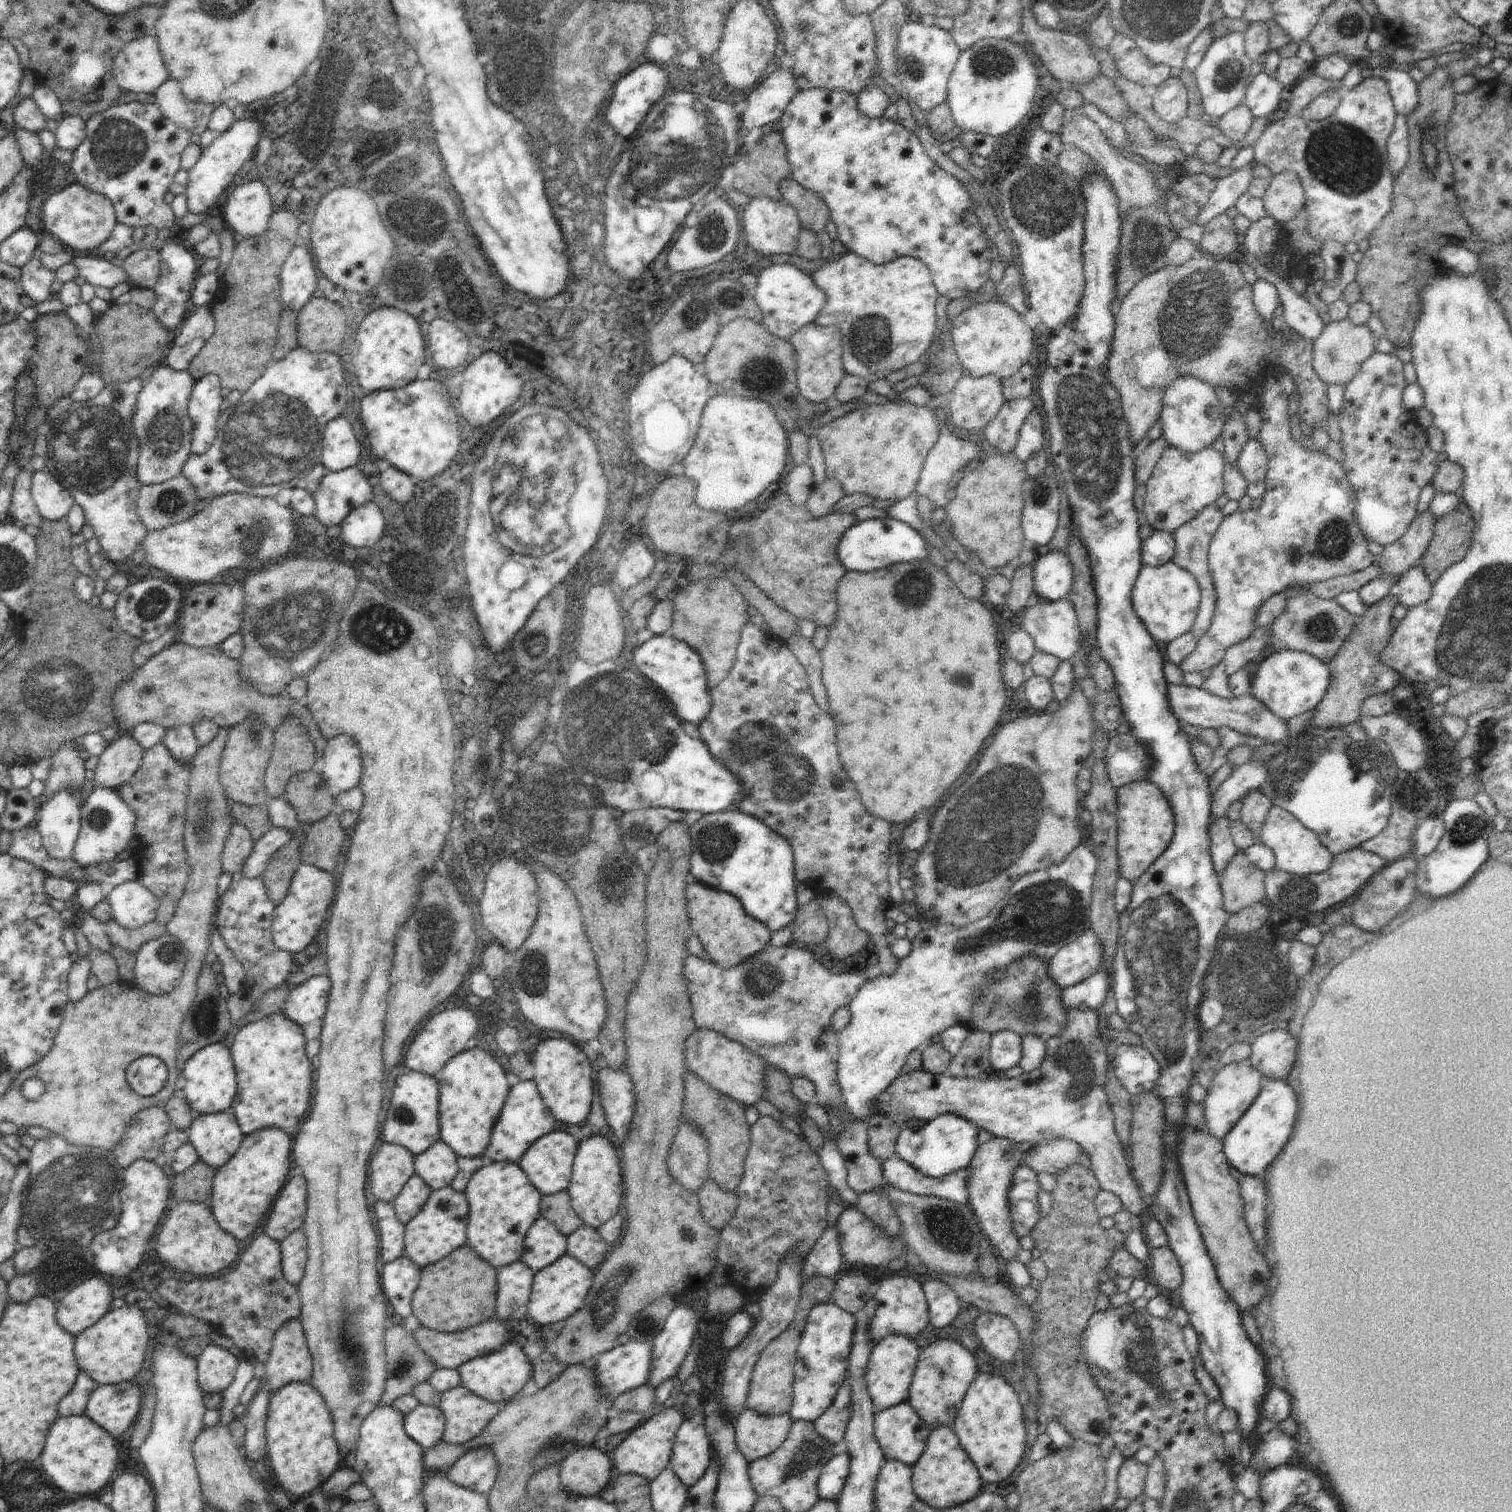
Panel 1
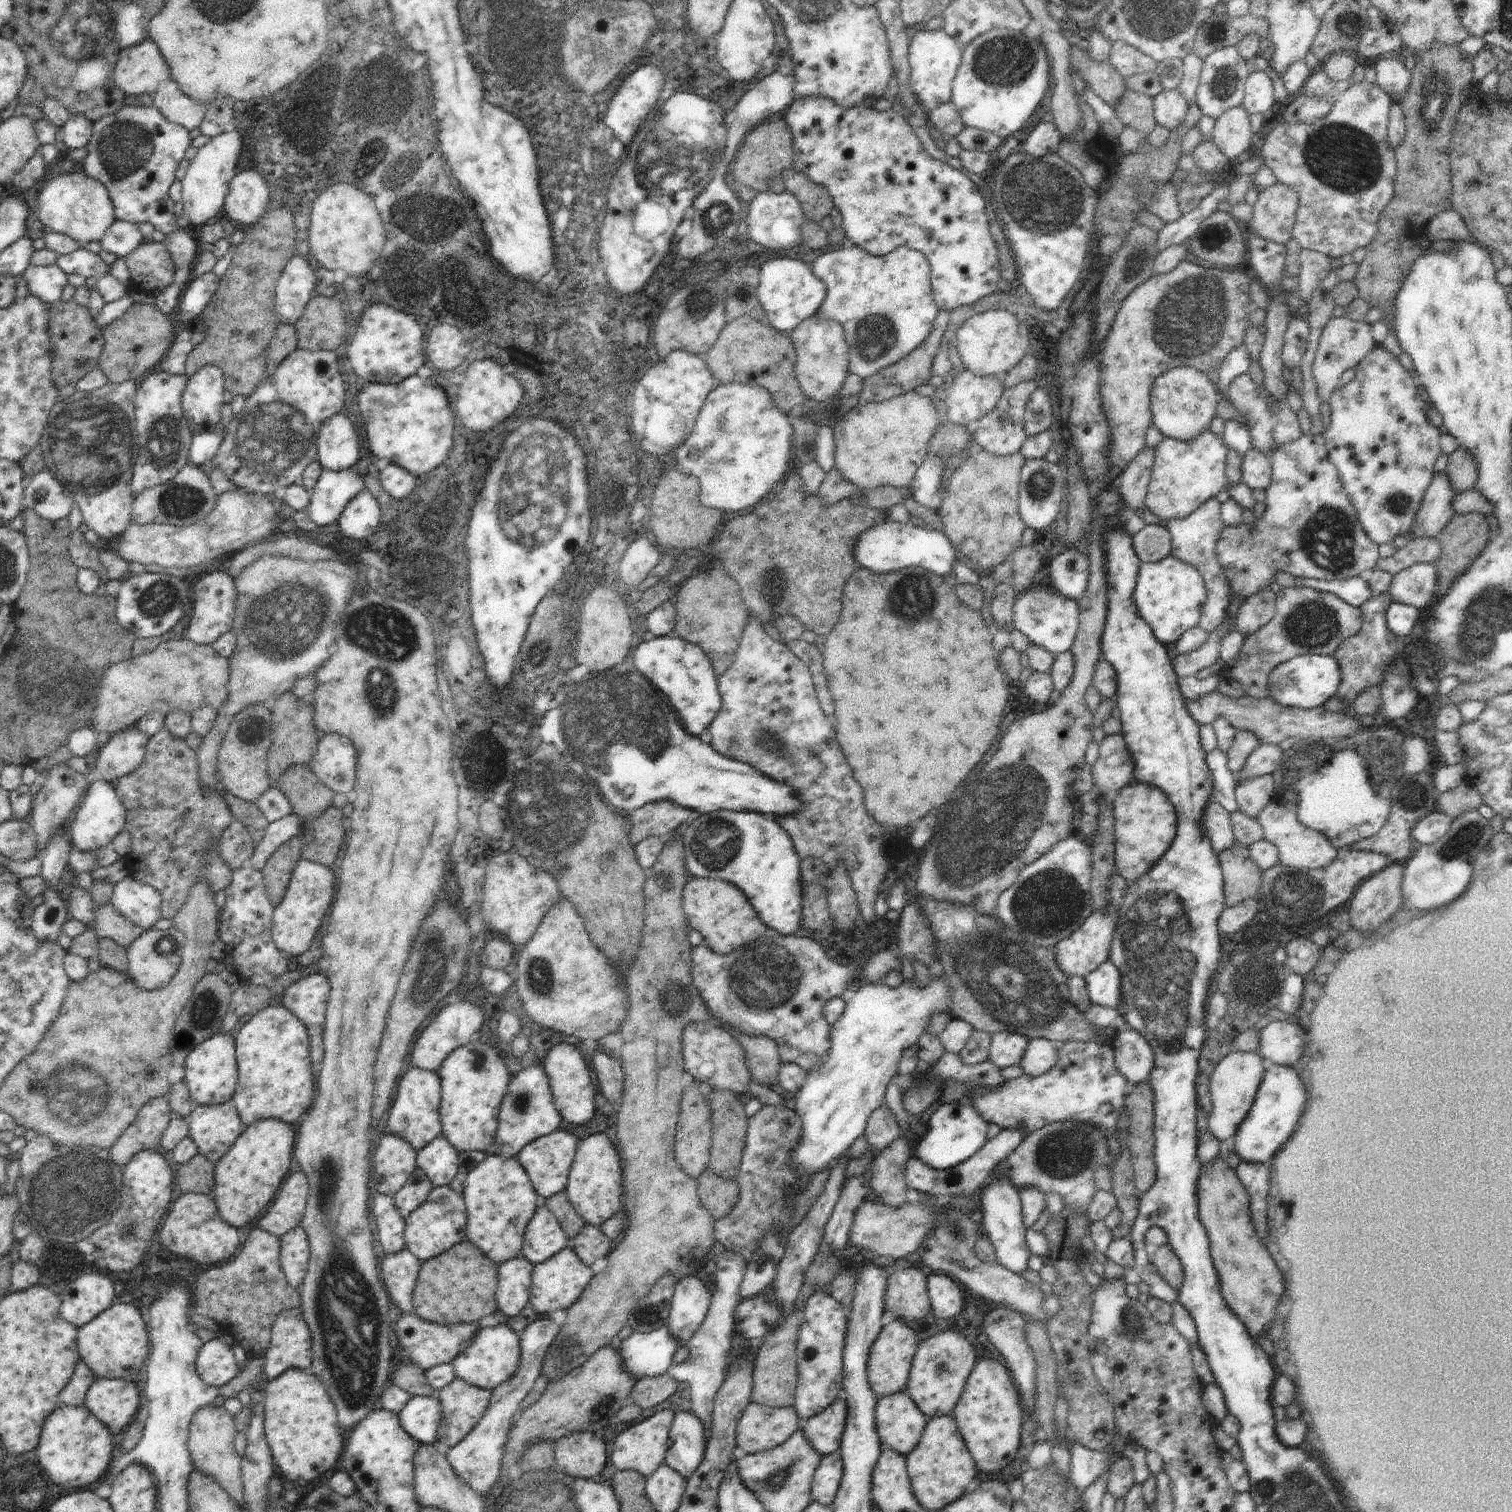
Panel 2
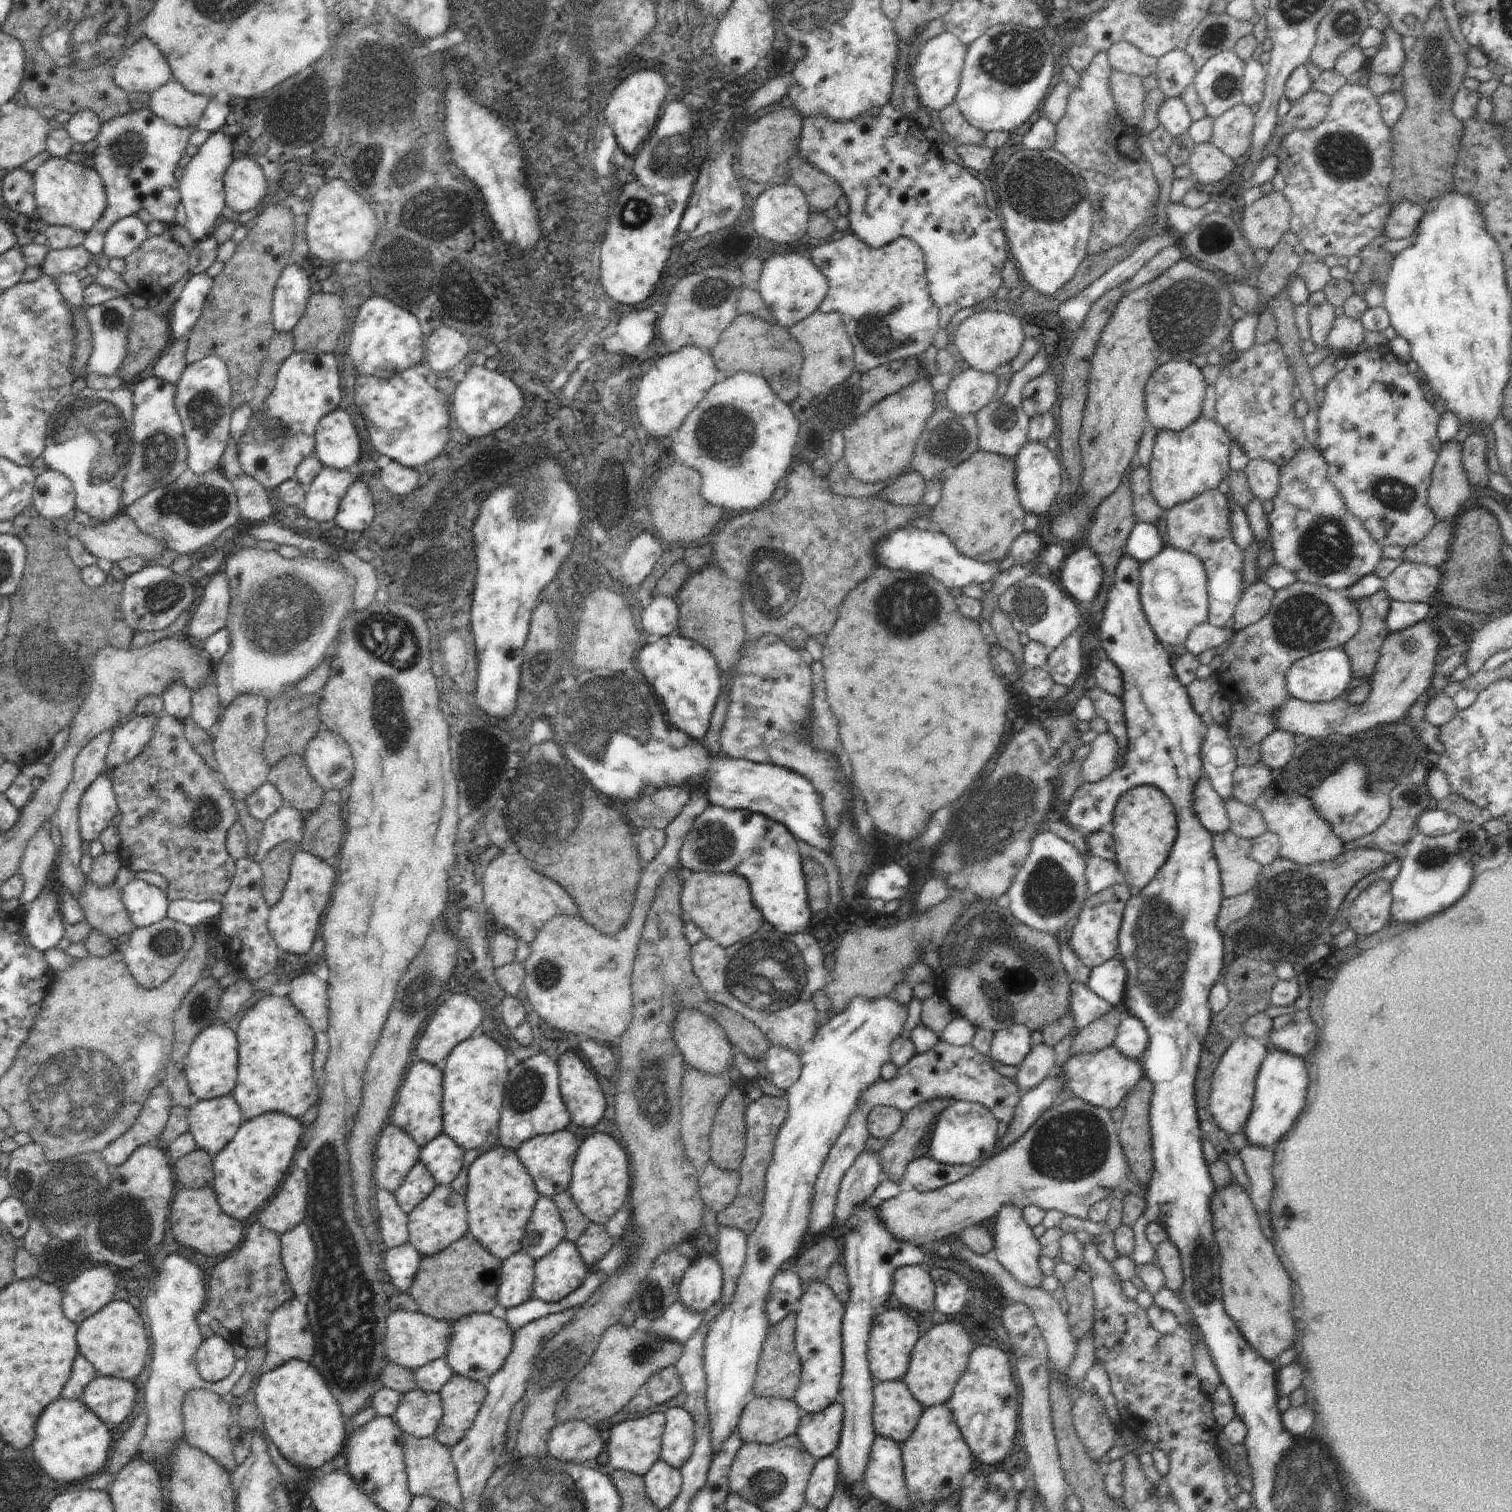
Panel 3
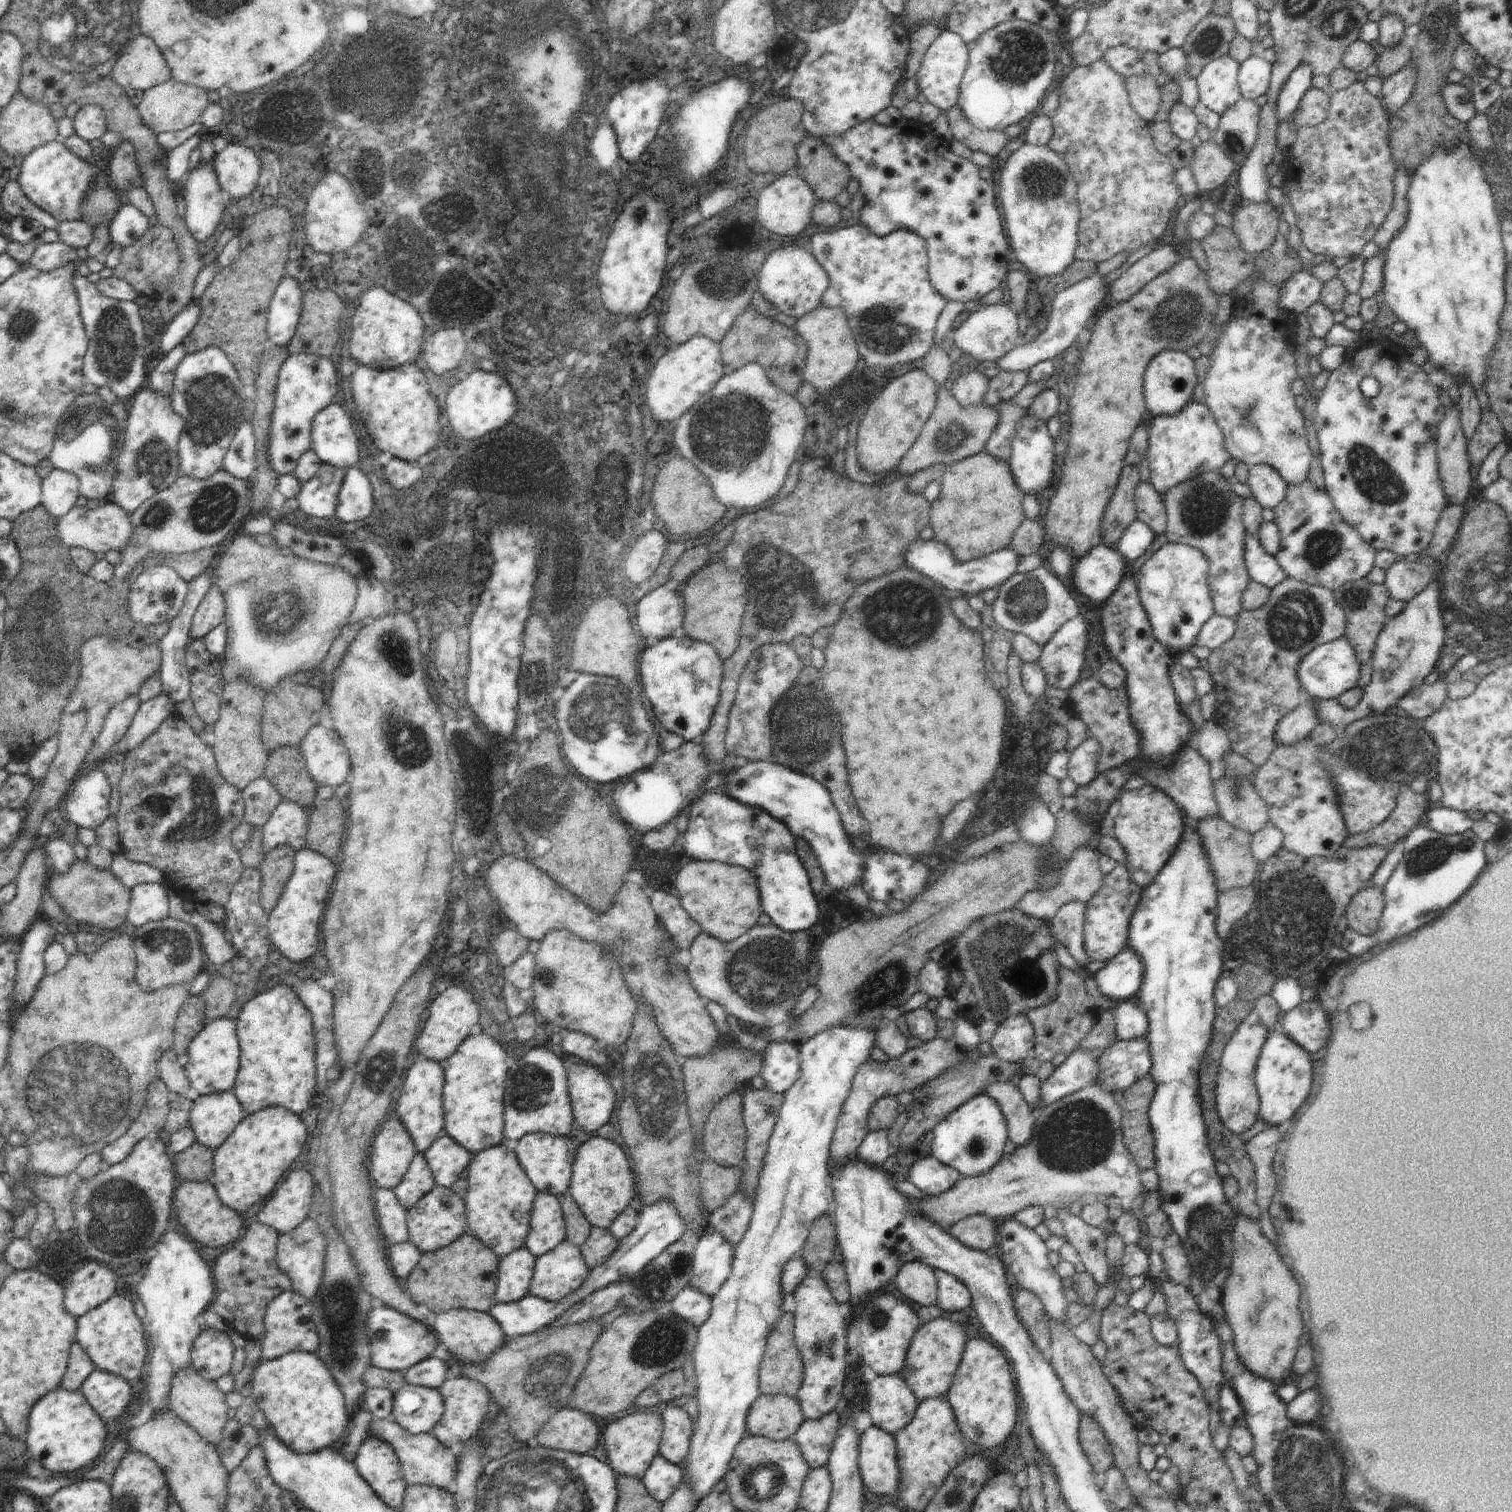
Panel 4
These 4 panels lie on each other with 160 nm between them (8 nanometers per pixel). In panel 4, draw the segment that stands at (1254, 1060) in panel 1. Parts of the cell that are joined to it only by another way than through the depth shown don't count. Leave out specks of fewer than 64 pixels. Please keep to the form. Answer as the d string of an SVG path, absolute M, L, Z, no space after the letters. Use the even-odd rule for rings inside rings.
M1316 998L1289 1010L1279 1028L1310 1056L1324 1047L1331 1036L1328 1017Z

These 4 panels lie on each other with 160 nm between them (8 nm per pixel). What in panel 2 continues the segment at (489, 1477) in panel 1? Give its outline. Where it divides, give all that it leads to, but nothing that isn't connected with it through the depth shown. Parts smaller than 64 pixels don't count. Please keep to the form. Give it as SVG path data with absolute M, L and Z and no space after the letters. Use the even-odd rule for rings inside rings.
M540 1318L526 1326L524 1331L519 1334L520 1364L518 1364L516 1374L491 1391L490 1406L484 1412L480 1422L474 1426L462 1442L458 1442L447 1452L448 1462L450 1462L456 1474L480 1496L487 1495L497 1482L497 1478L501 1476L504 1446L508 1442L508 1434L510 1434L510 1428L512 1428L514 1422L514 1412L523 1404L524 1398L538 1380L538 1376L541 1375L544 1358L550 1344L560 1332L560 1327L561 1324L554 1322L552 1318Z

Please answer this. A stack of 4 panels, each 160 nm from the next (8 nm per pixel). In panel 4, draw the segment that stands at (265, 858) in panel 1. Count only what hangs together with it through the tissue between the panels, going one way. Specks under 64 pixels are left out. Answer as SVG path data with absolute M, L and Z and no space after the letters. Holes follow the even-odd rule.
M280 801L280 804L276 806L274 812L263 826L262 850L264 850L265 854L270 852L273 848L282 845L291 846L295 851L304 848L307 842L306 835L309 815L309 809L302 808L294 801Z

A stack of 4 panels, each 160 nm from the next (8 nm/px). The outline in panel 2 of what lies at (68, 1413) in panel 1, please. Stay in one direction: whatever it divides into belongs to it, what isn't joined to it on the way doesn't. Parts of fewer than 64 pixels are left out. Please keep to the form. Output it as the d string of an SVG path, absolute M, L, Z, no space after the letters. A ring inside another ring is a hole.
M79 1361L78 1364L76 1364L74 1375L70 1378L70 1382L68 1382L66 1387L60 1392L56 1400L56 1407L83 1406L86 1394L96 1380L97 1377L92 1373L92 1370L90 1370L84 1362Z

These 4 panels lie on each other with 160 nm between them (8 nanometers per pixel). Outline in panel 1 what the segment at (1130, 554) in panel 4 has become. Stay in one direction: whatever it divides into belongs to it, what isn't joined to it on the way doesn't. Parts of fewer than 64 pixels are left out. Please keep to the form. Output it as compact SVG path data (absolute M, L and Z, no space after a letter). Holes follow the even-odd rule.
M1156 531L1142 541L1141 557L1144 565L1151 567L1164 566L1172 561L1175 553L1175 540L1168 531Z

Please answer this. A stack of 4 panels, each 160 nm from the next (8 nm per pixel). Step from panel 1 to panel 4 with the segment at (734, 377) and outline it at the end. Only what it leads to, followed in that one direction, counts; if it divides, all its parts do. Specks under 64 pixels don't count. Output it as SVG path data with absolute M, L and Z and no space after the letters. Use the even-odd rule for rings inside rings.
M748 309L736 319L720 344L726 375L732 374L745 364L758 363L765 370L766 376L789 395L795 395L804 383L803 368L807 357L807 344L793 326L787 327L757 310Z

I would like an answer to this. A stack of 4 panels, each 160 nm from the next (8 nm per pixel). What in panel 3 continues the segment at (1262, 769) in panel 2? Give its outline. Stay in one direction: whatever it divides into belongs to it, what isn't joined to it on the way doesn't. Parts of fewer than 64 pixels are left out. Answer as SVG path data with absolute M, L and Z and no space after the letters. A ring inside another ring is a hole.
M1274 730L1262 742L1259 748L1260 762L1271 772L1282 771L1294 764L1292 754L1296 744L1293 734L1288 731Z

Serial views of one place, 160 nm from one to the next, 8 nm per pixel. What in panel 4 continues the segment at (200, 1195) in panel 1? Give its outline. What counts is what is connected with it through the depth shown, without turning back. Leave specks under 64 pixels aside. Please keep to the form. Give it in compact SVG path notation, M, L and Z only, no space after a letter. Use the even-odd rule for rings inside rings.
M194 1141L192 1146L177 1154L172 1161L178 1183L183 1181L208 1182L213 1175L214 1153L215 1151L210 1147Z

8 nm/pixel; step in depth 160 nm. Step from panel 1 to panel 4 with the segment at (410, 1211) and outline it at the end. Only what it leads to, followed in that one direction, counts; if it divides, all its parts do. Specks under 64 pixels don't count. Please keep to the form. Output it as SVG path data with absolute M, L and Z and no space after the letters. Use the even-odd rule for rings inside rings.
M416 1153L404 1178L394 1189L398 1202L408 1210L436 1186L434 1175L423 1153Z

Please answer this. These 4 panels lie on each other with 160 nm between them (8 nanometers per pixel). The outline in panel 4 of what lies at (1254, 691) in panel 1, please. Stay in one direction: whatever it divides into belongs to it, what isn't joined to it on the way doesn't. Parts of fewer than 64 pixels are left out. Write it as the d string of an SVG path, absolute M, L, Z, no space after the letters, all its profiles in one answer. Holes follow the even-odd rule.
M1342 636L1317 646L1298 665L1297 677L1305 696L1312 699L1337 699L1347 690L1357 686L1360 662L1353 646Z

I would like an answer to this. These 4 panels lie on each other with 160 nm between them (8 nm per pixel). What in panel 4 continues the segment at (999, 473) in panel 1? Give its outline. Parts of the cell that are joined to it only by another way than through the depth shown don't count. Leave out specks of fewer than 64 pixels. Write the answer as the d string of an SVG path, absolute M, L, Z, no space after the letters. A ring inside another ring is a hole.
M980 451L947 466L940 494L931 503L930 526L935 538L946 542L958 562L977 559L1009 546L1025 519L1023 498L1009 463Z

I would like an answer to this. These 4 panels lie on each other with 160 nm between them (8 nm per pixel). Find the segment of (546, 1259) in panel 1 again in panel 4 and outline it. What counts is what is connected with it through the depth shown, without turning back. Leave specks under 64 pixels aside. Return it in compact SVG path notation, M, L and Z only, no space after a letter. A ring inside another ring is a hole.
M537 1193L524 1247L542 1256L565 1239L565 1220L559 1197Z

